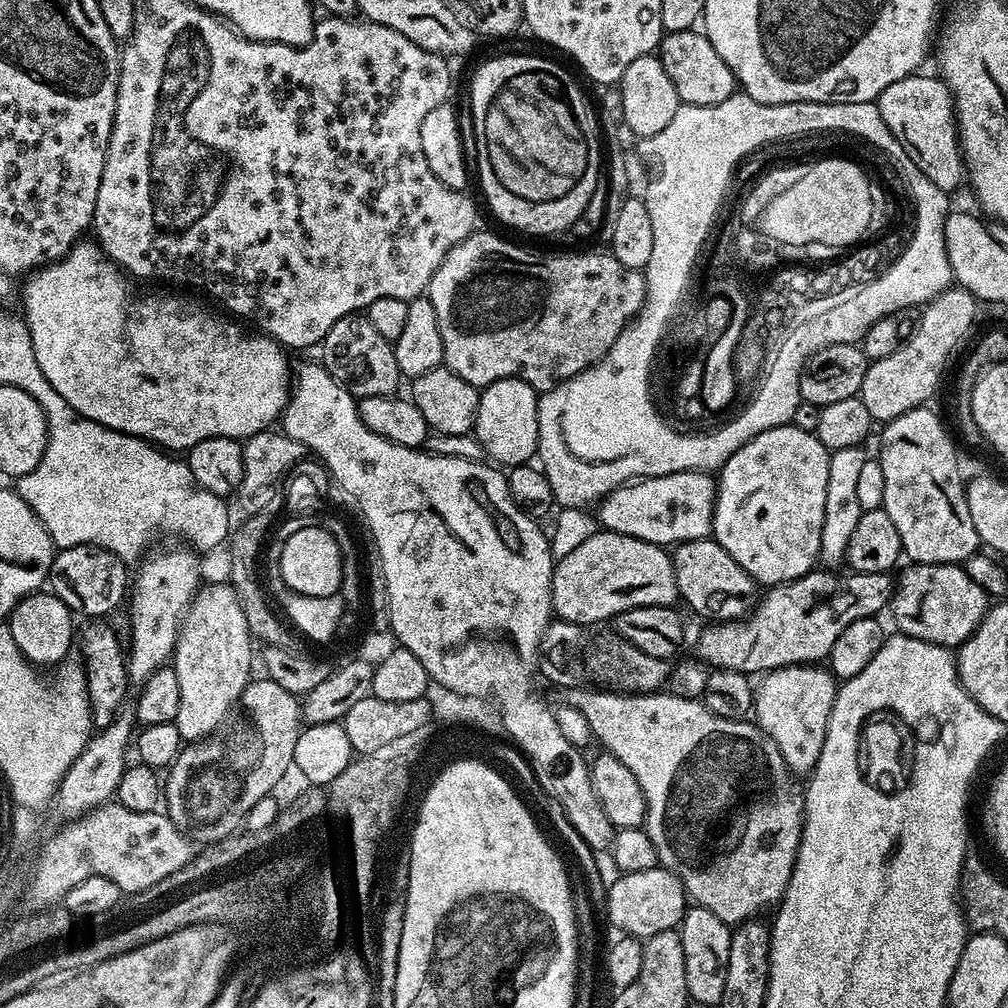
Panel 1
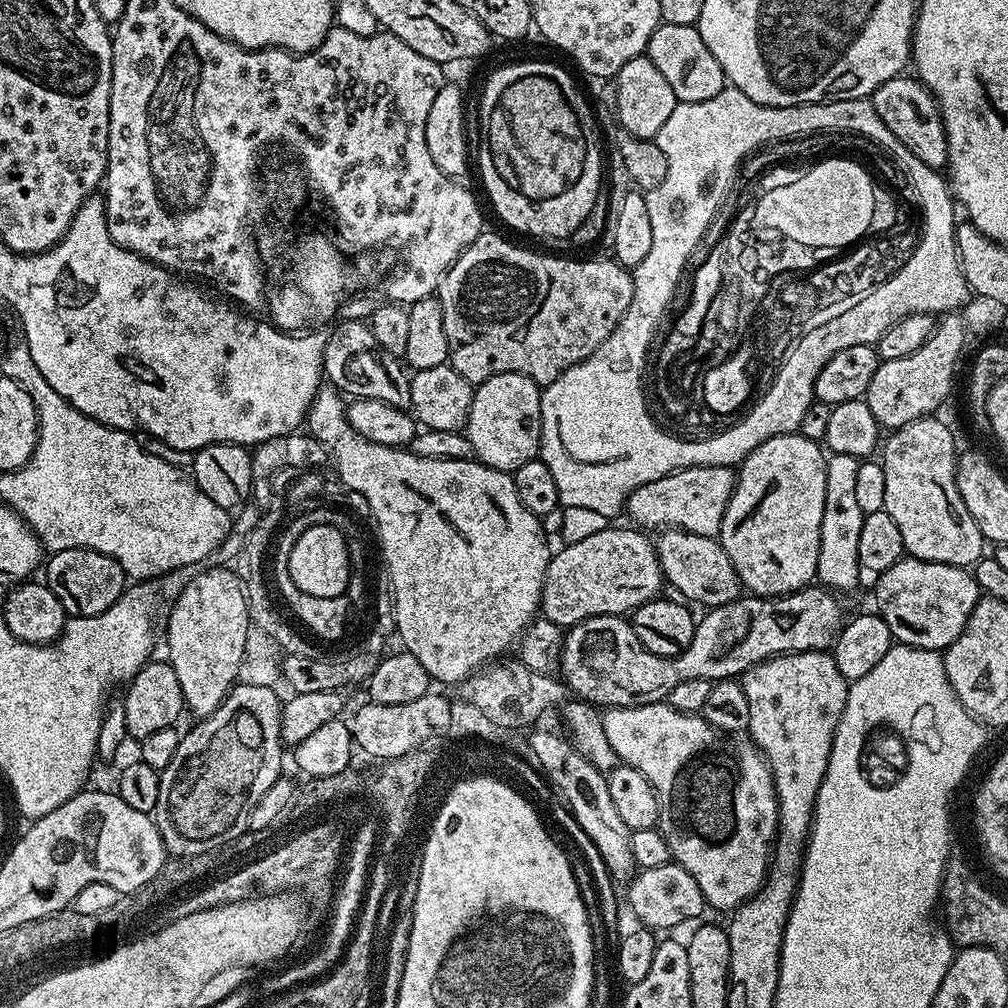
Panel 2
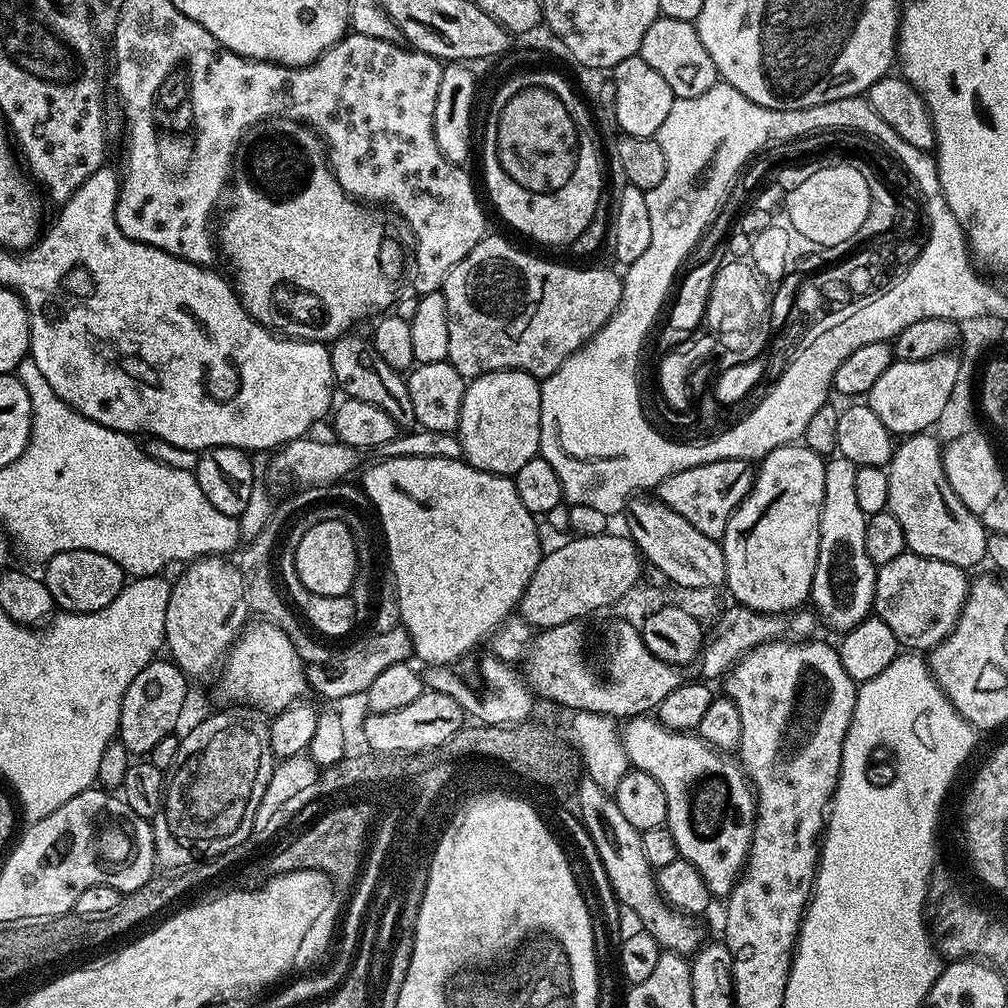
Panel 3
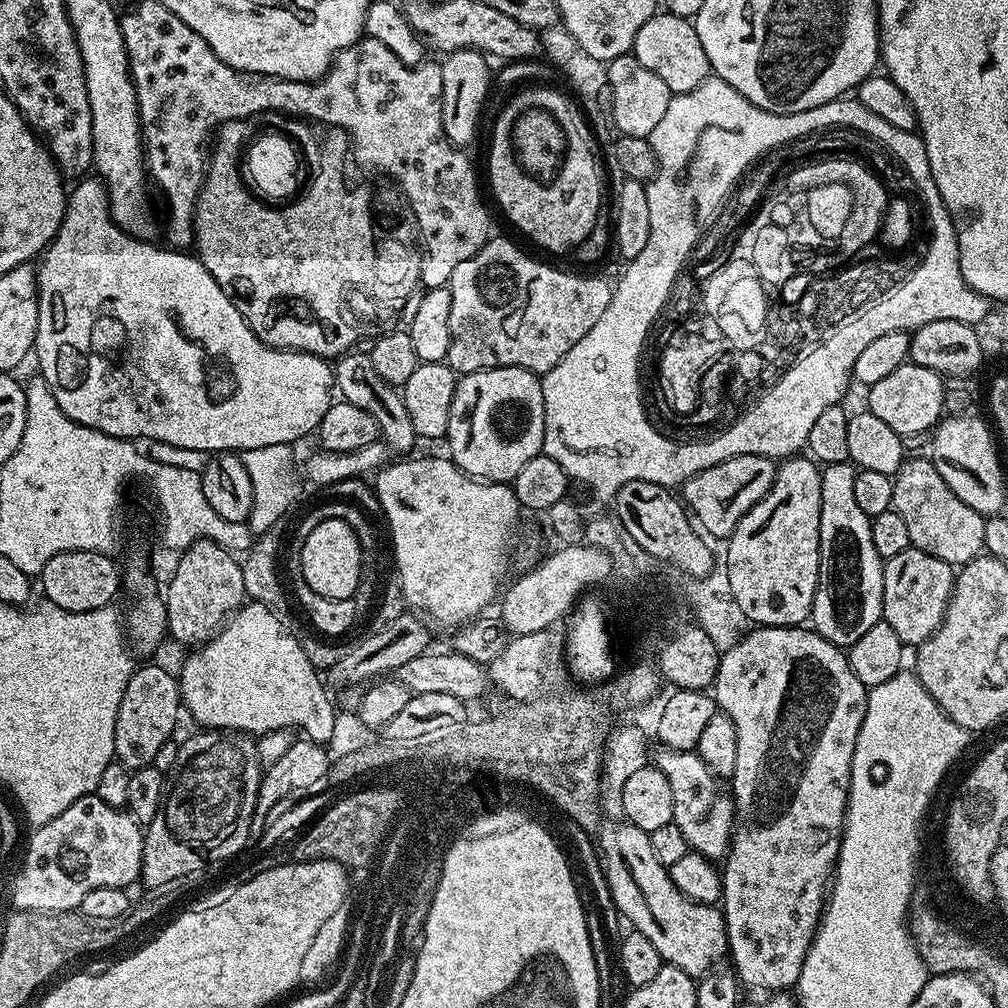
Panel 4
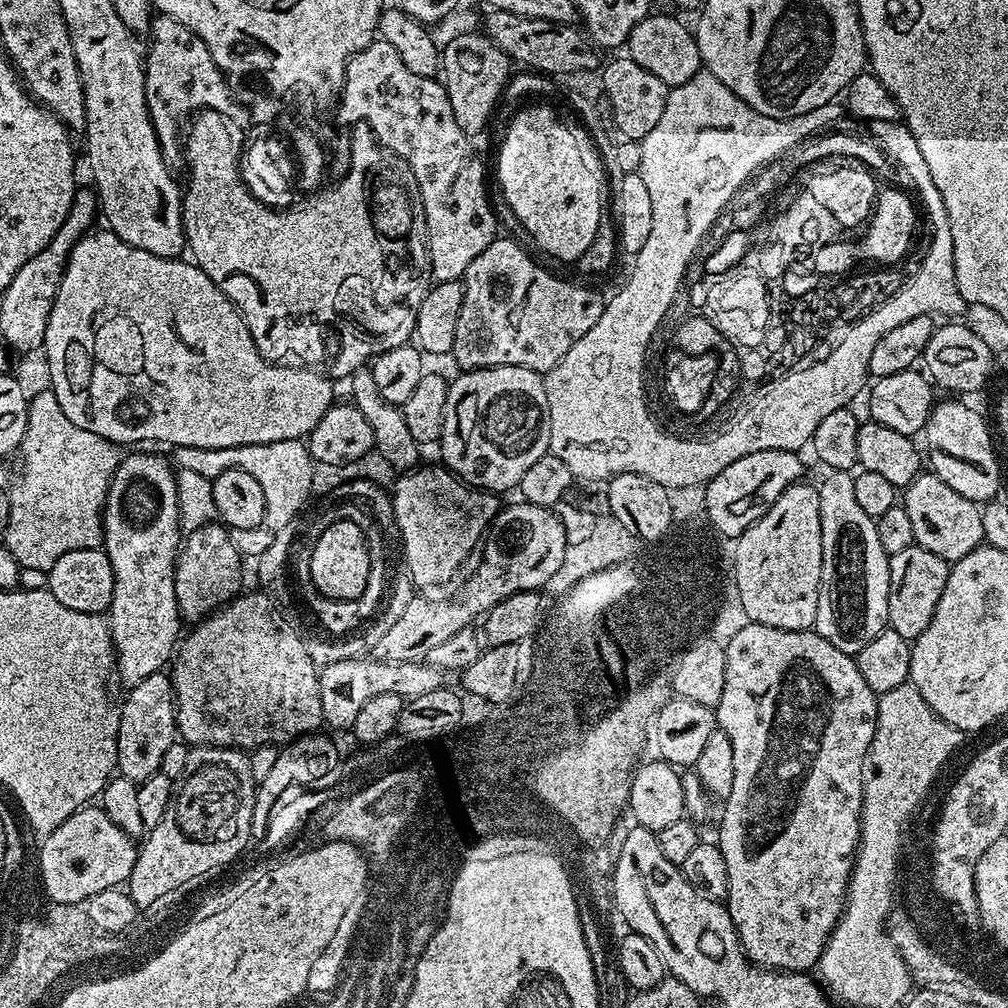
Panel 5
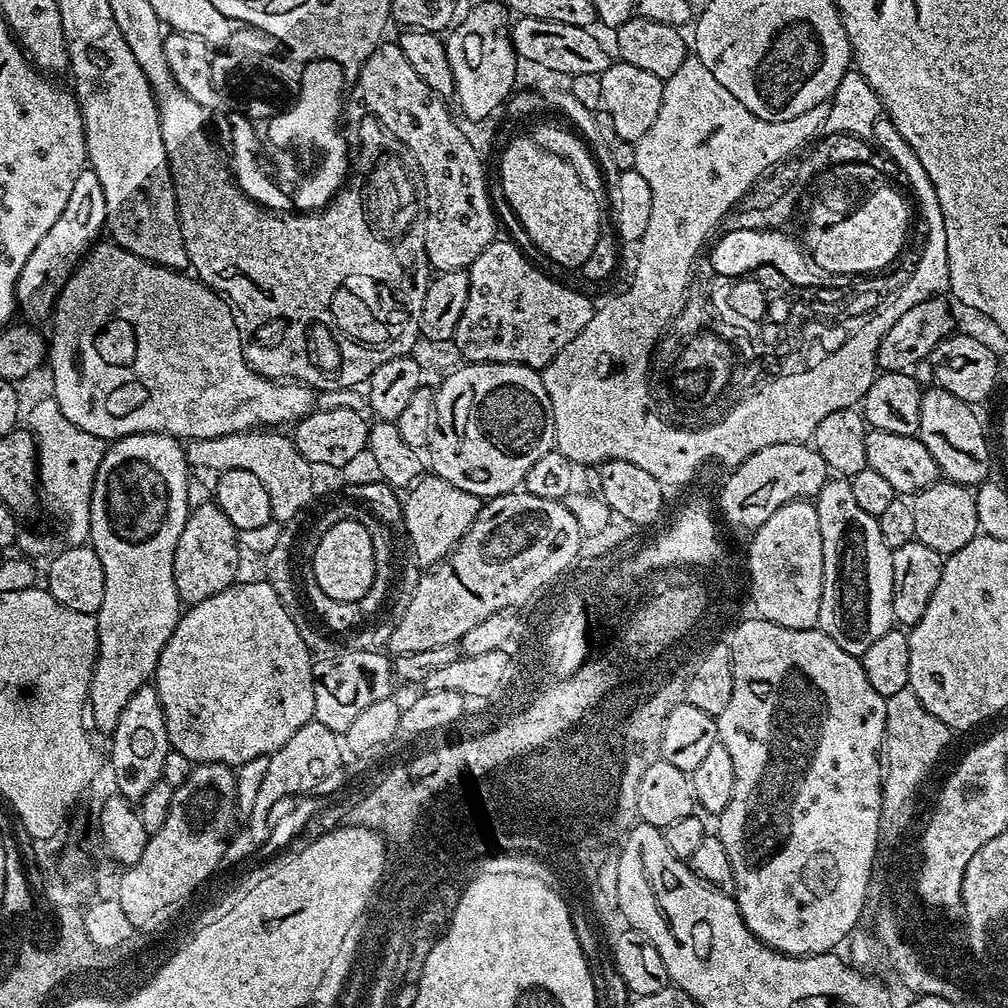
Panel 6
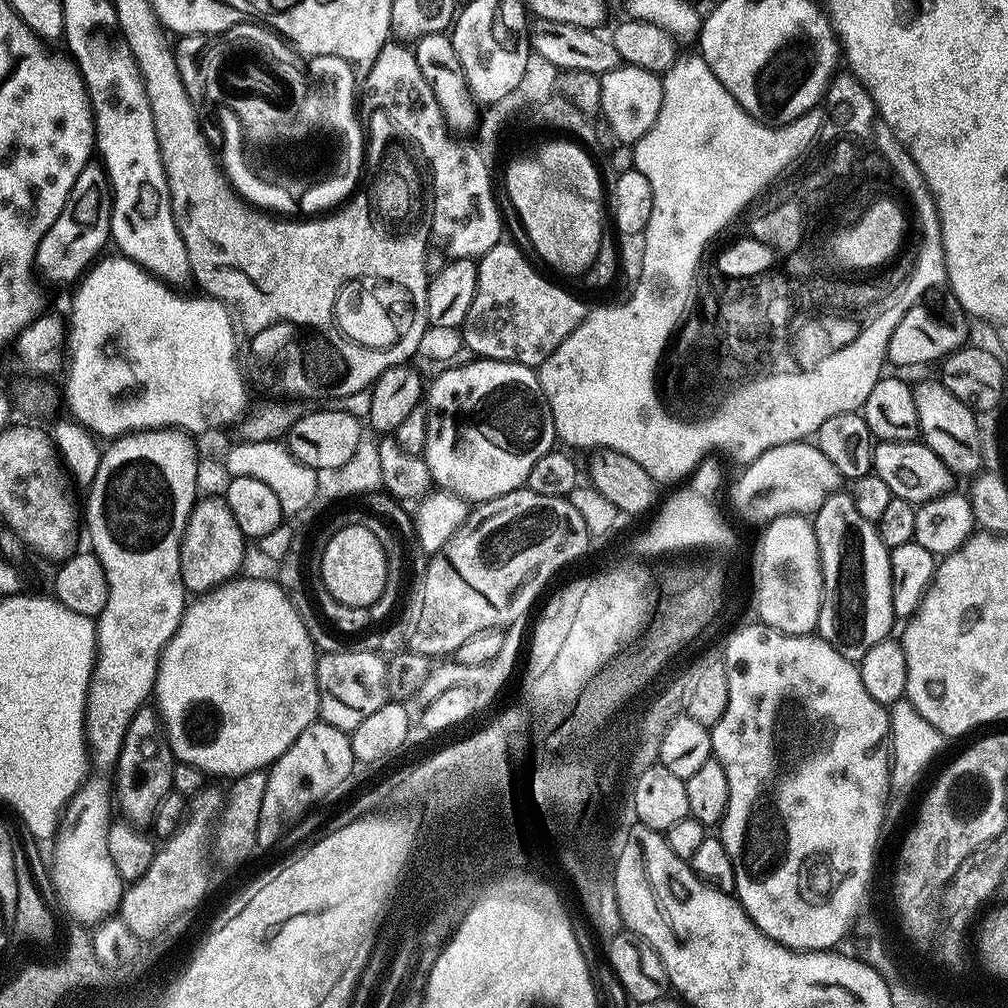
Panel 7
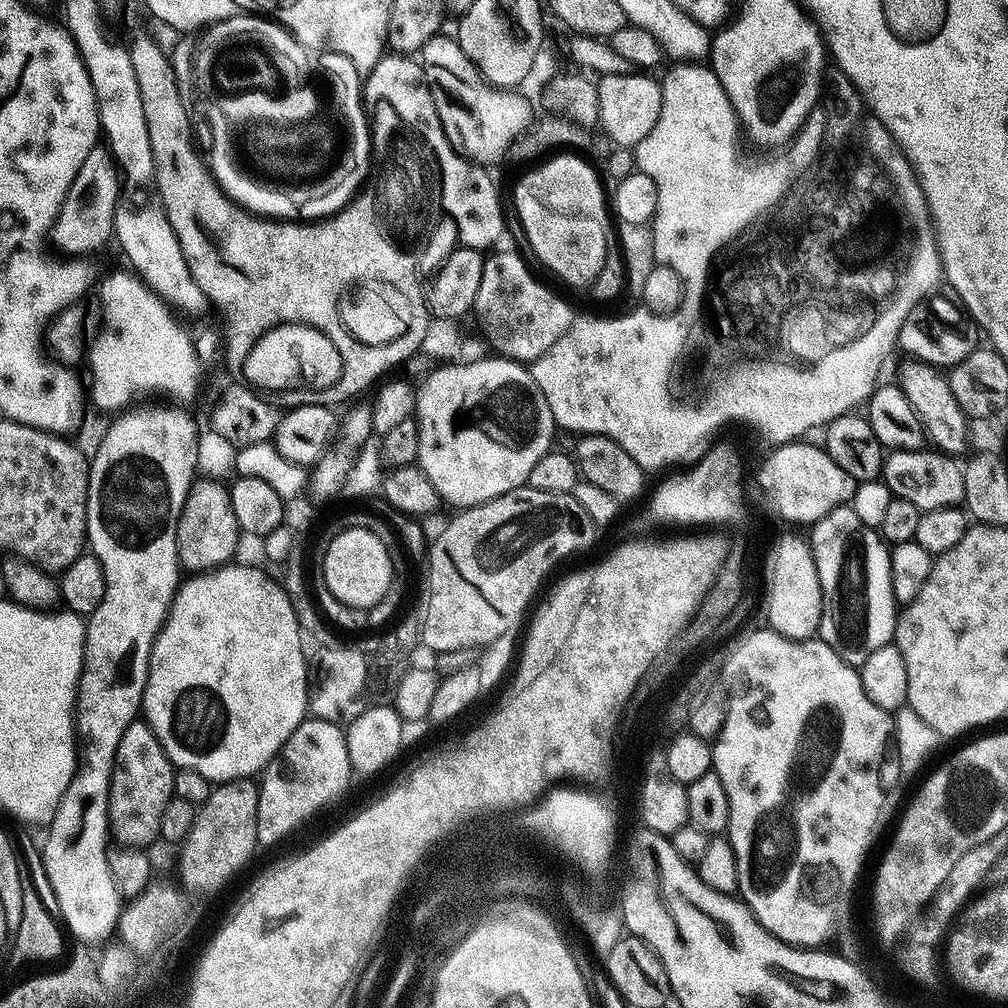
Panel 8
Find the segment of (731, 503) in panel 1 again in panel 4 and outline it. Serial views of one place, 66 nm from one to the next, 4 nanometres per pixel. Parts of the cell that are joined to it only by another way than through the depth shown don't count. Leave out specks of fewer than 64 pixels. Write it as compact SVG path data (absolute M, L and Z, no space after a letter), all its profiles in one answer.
M797 454L785 459L777 467L776 477L770 491L741 518L732 535L727 537L726 540L726 544L728 544L729 588L727 588L727 591L734 602L738 602L739 606L741 606L742 614L745 615L746 620L756 626L763 626L765 628L791 628L803 625L812 614L812 603L816 597L816 587L818 586L818 578L820 577L820 503L822 502L822 478L820 477L821 469L818 467L817 461L811 458L803 460L802 457L803 455Z

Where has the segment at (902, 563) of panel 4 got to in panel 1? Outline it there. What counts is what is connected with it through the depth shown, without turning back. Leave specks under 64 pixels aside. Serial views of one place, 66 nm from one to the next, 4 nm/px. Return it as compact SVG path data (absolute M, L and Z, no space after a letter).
M909 563L908 569L894 580L892 598L890 601L890 613L896 623L895 631L901 636L909 636L911 640L921 640L931 644L940 644L949 650L959 649L961 644L974 634L974 630L982 622L982 618L988 613L990 597L982 590L982 586L974 583L974 578L966 574L963 567L957 564L918 564Z

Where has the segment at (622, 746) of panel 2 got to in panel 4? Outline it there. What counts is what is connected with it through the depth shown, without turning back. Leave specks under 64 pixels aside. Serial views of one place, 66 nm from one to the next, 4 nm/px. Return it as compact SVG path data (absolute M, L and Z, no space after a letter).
M667 747L660 751L657 756L655 753L654 764L664 771L674 794L672 823L682 830L691 851L700 852L714 862L723 861L732 847L732 830L736 826L736 801L732 799L729 781L715 776L695 751L676 751Z

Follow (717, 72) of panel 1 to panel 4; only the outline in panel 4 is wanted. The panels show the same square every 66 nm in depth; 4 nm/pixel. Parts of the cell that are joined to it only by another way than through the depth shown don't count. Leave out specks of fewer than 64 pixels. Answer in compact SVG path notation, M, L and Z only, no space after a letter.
M663 10L657 11L642 25L642 30L638 30L631 55L636 56L646 70L658 74L674 94L694 90L710 75L706 50L702 50L695 23L689 17L675 16Z

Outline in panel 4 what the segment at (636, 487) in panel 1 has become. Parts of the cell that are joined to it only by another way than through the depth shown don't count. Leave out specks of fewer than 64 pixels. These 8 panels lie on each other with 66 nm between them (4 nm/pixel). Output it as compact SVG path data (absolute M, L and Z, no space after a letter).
M770 456L730 458L718 466L710 466L699 472L697 476L685 480L682 485L683 503L690 509L691 515L695 517L698 524L700 519L699 527L709 537L727 538L732 535L741 518L770 491L777 467L777 461Z

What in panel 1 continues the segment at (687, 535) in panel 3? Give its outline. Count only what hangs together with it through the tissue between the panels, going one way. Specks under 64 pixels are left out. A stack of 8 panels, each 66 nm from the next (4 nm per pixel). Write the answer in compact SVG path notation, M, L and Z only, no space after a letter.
M715 539L688 540L685 544L675 545L671 557L679 599L685 600L698 615L705 616L705 621L742 620L757 603L756 581L734 562L734 558L730 558L730 554L726 554L726 550L722 550Z

